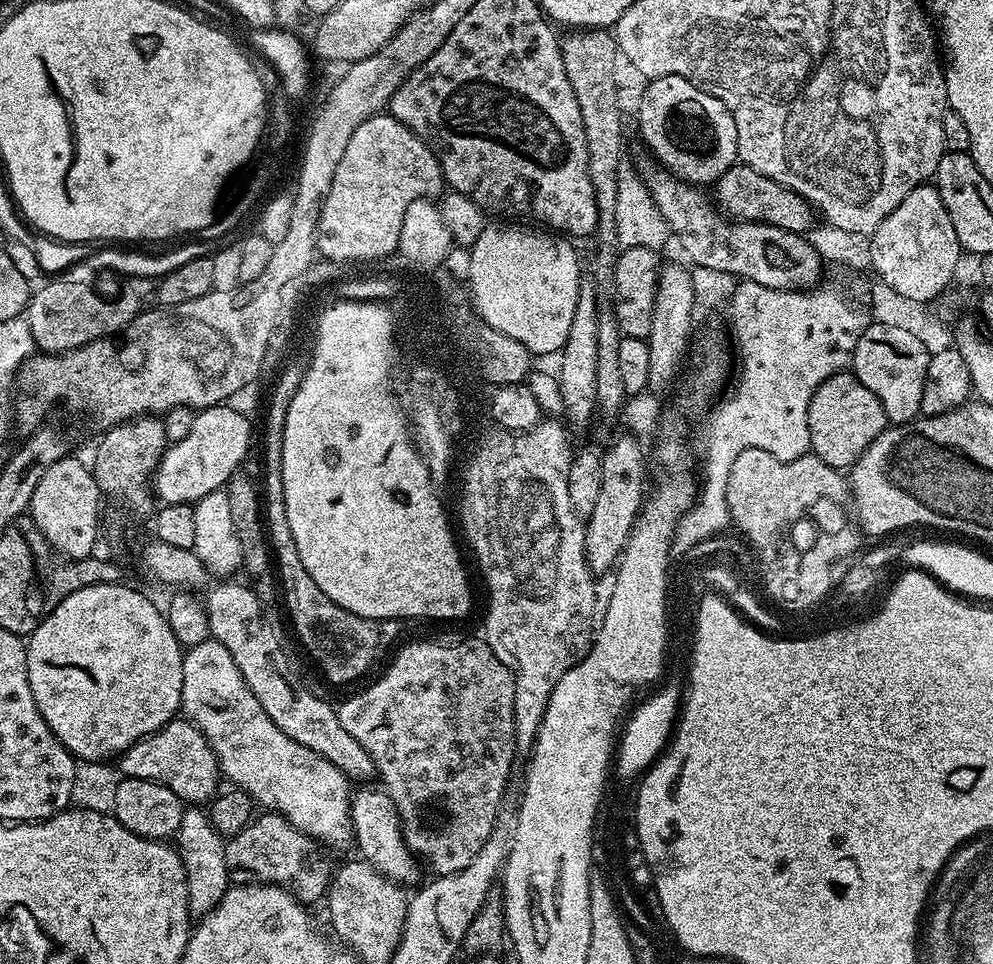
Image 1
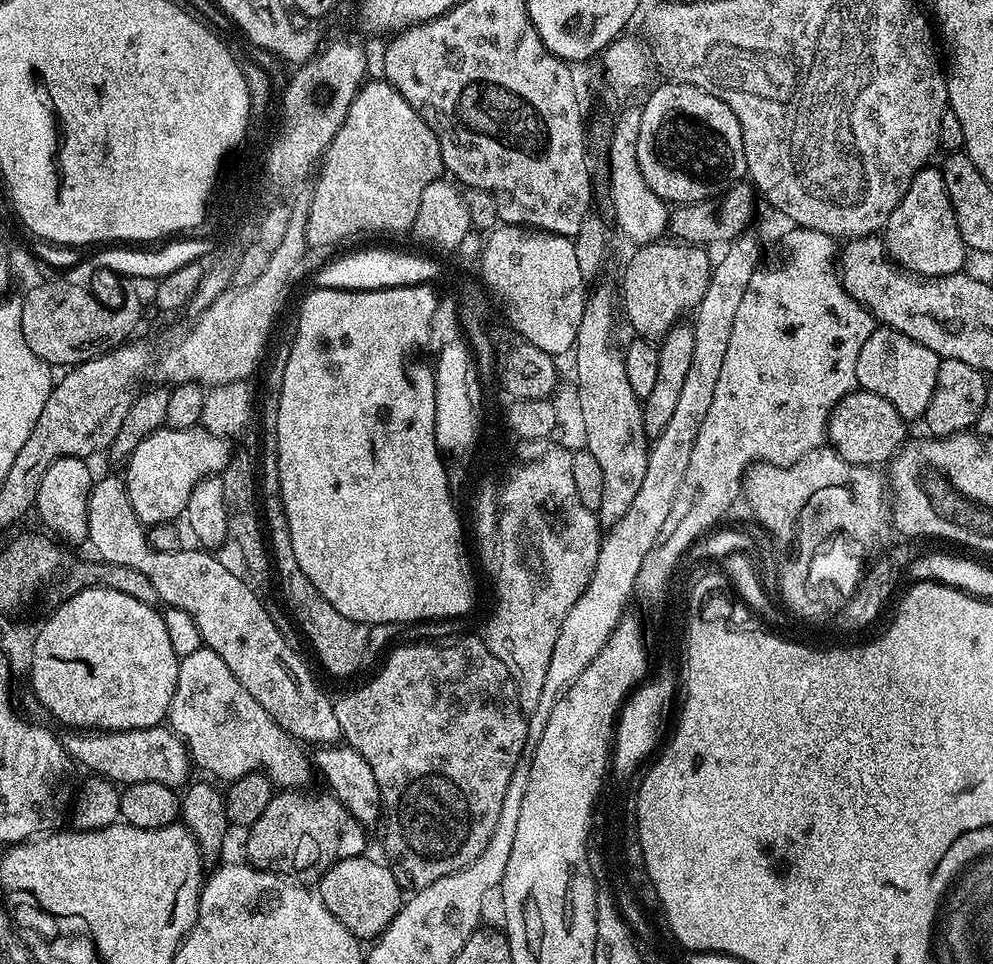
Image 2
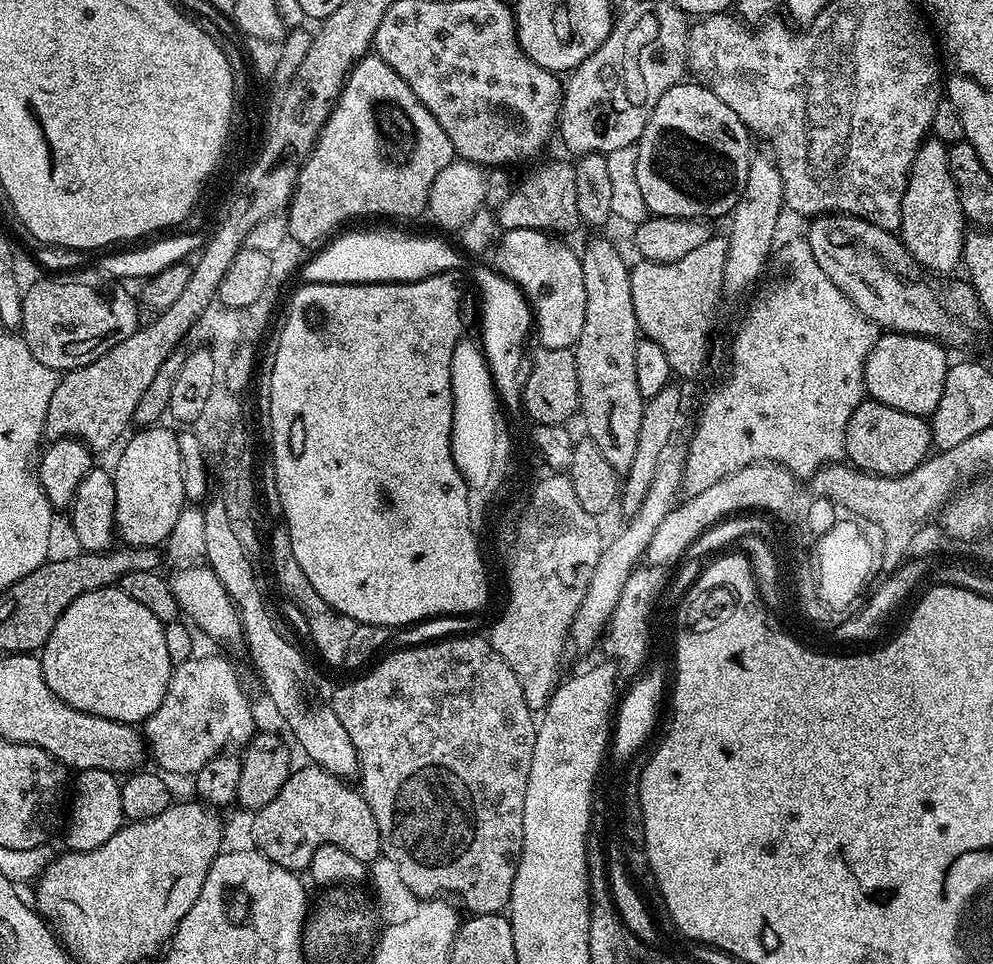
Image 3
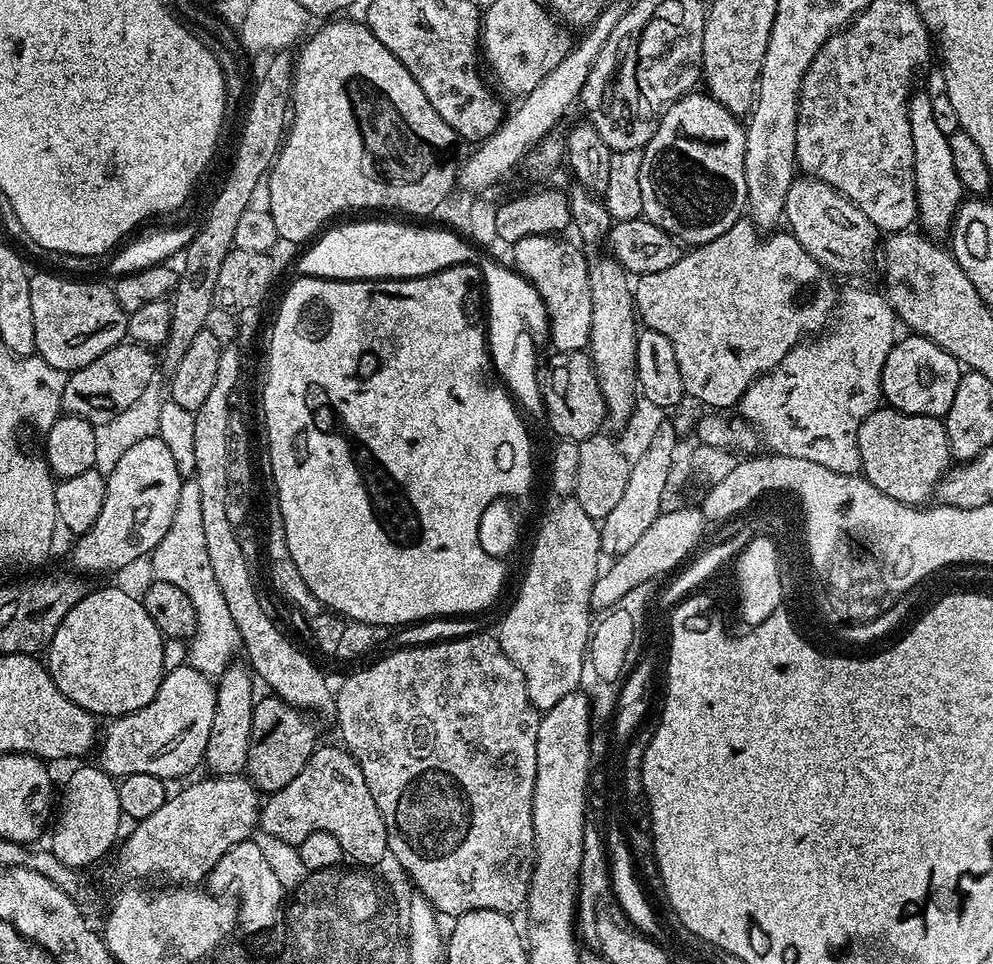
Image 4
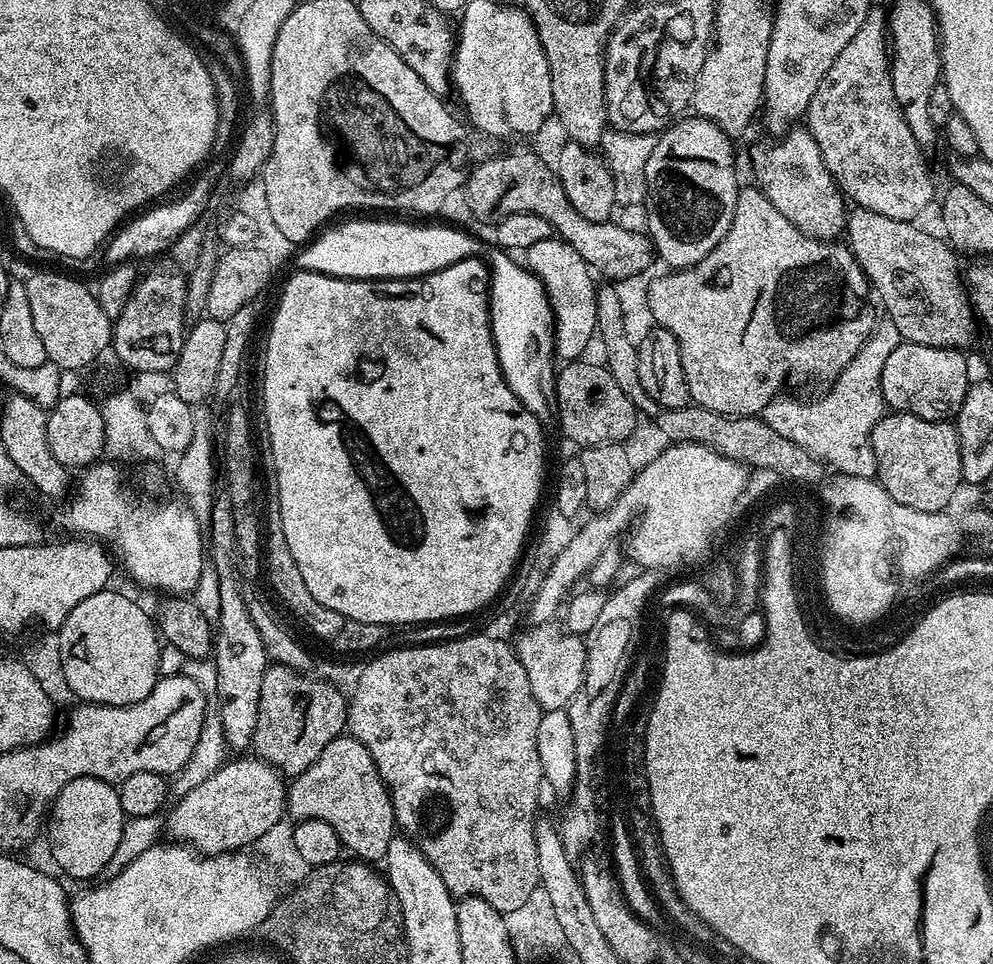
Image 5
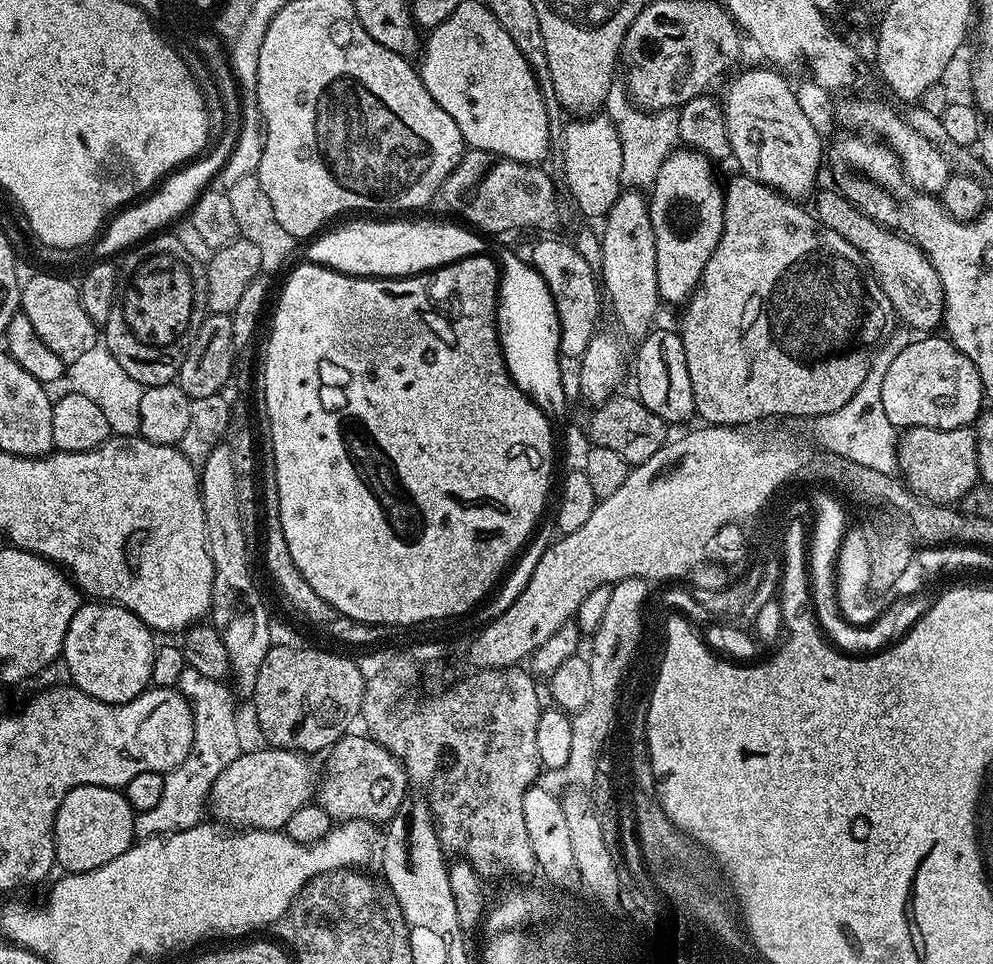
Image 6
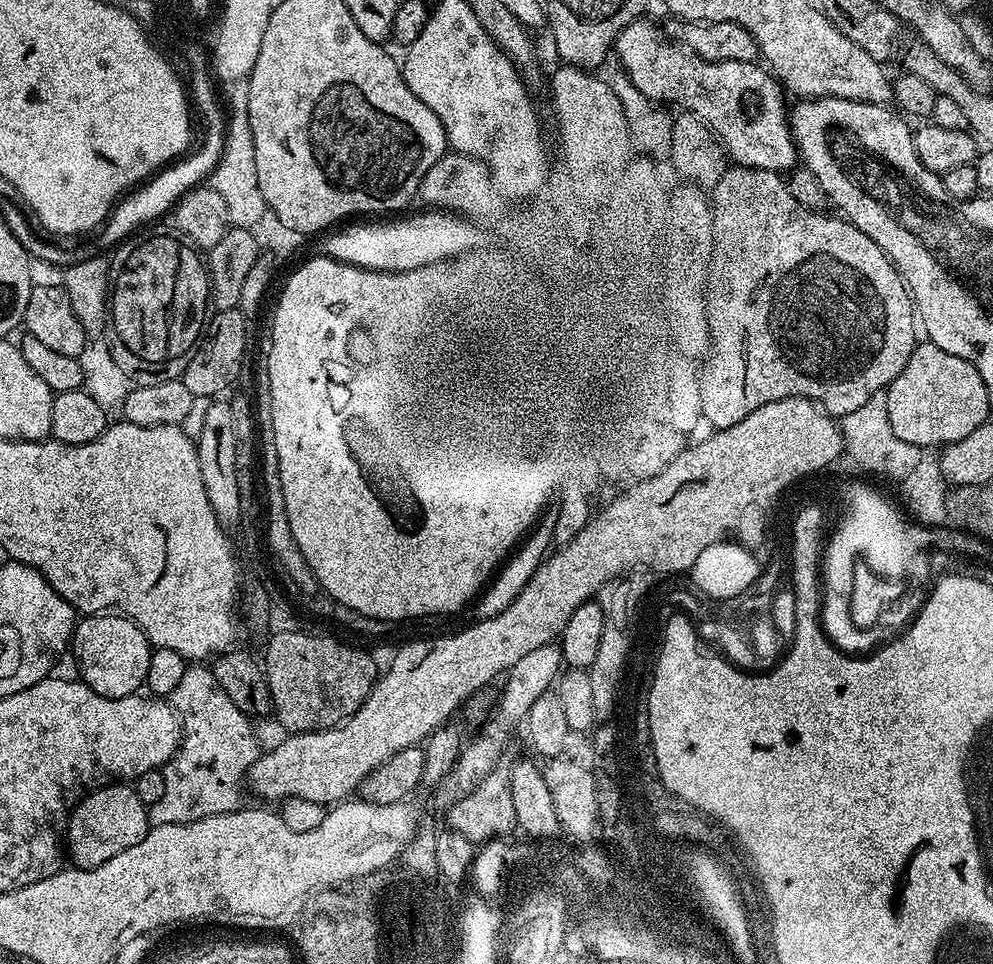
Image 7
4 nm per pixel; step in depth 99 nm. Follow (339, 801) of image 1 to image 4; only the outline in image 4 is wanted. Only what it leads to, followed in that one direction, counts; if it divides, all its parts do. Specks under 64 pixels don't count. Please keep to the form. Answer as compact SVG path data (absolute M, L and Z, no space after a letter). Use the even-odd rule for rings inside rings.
M182 667L173 672L164 673L164 681L158 686L158 694L154 694L154 698L146 706L142 706L140 712L131 712L125 716L115 717L111 721L112 724L108 729L103 729L102 739L98 744L98 753L100 752L99 767L103 768L109 776L113 778L123 778L130 774L154 774L157 778L165 782L172 782L175 776L184 776L187 772L192 772L197 767L201 767L204 759L204 751L206 750L206 742L210 738L210 726L214 722L214 710L216 709L216 685L209 677L203 676L198 670L190 667Z

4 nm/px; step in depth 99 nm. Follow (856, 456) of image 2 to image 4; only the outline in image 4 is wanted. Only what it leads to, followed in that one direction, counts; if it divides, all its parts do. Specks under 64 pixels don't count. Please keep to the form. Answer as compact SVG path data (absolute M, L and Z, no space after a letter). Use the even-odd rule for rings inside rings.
M891 406L874 409L858 430L860 472L882 494L903 504L920 506L936 491L936 483L953 463L950 442L943 419L938 416L915 416Z

